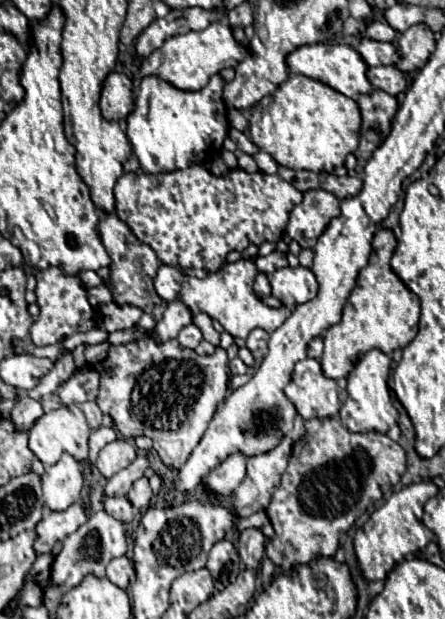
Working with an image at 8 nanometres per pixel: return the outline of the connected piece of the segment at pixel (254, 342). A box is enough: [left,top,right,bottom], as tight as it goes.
[246,329,270,351]

